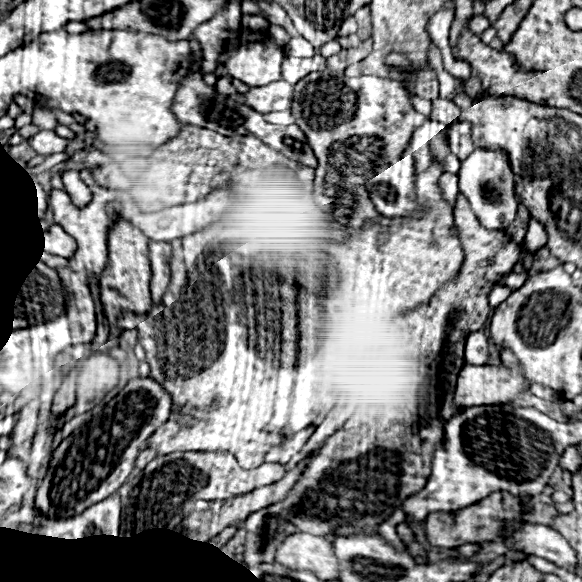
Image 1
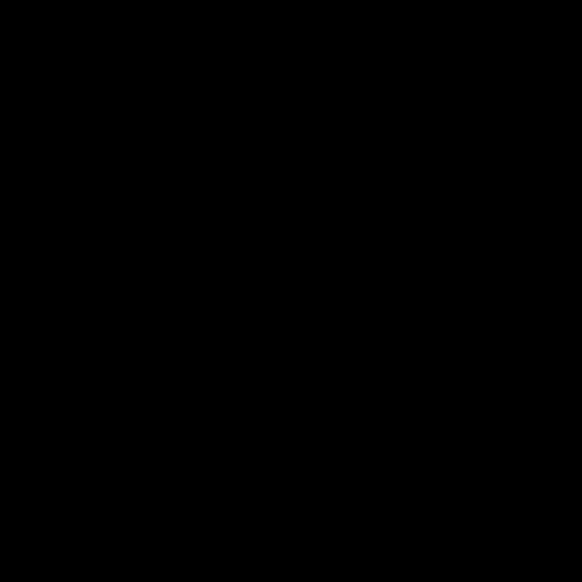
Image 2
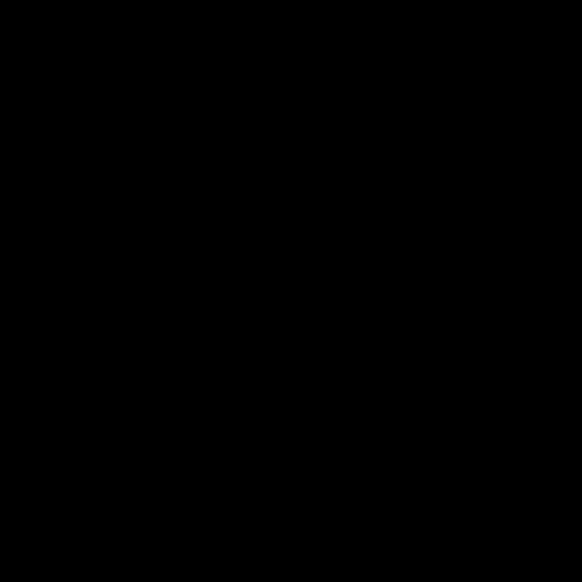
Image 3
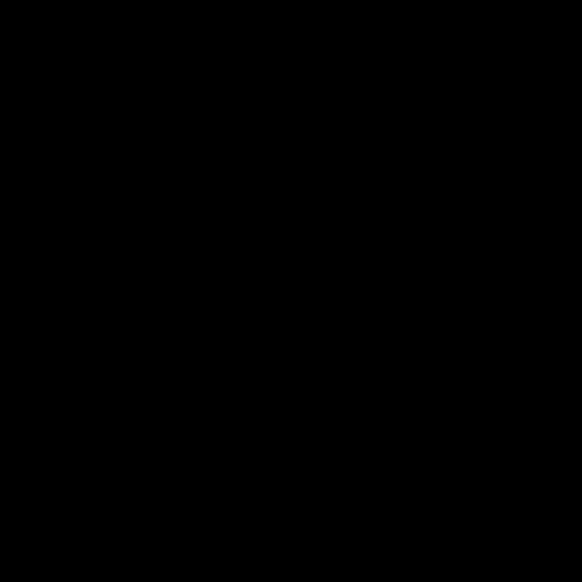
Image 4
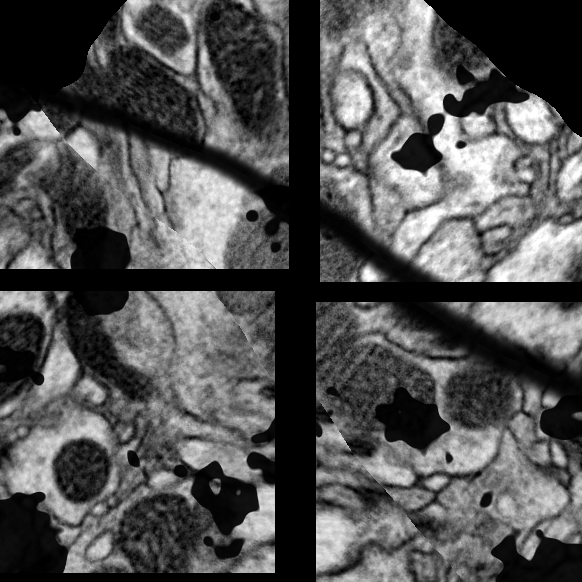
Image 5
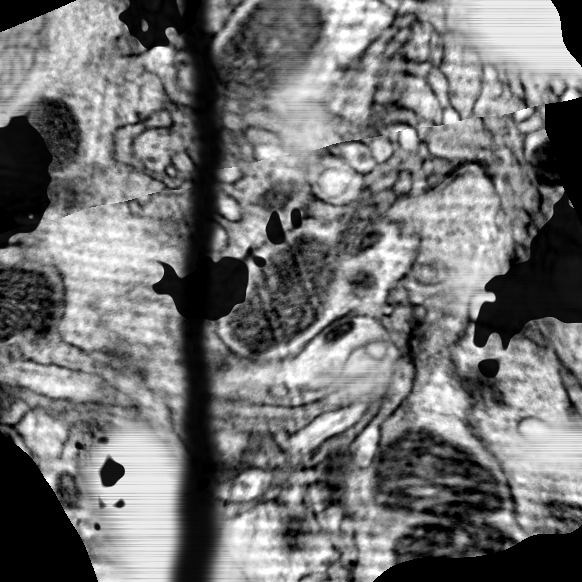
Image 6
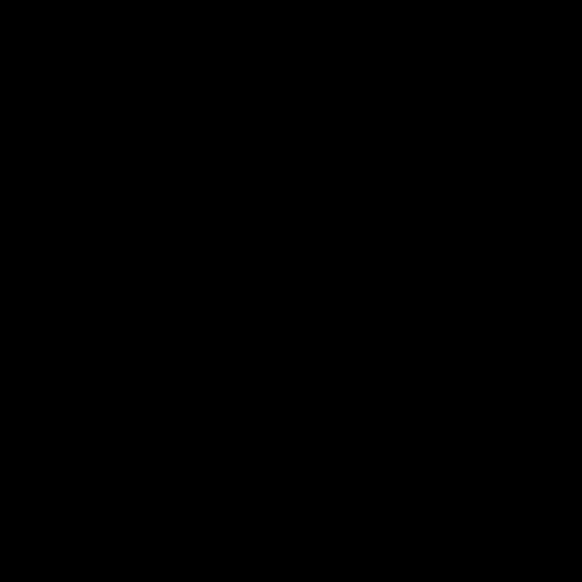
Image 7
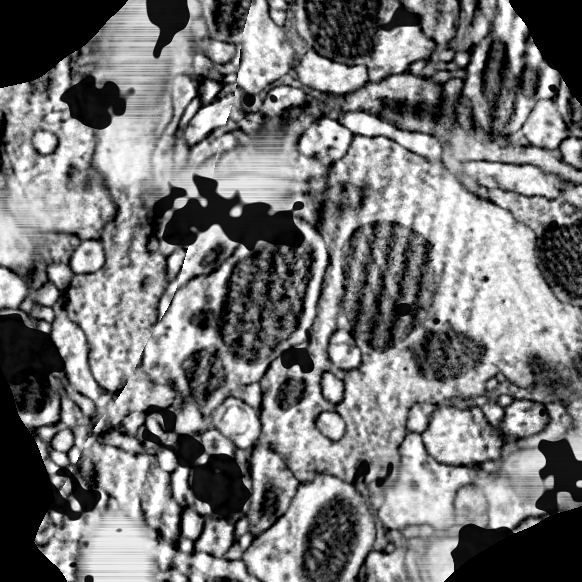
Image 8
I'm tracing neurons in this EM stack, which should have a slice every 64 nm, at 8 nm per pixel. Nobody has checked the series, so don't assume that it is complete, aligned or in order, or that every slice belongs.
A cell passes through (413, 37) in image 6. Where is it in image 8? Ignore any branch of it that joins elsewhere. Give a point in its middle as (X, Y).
(217, 535)

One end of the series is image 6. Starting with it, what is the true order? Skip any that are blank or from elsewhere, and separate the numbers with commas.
6, 8, 5, 1

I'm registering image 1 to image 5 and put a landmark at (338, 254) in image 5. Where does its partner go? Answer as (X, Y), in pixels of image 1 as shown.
(258, 288)

